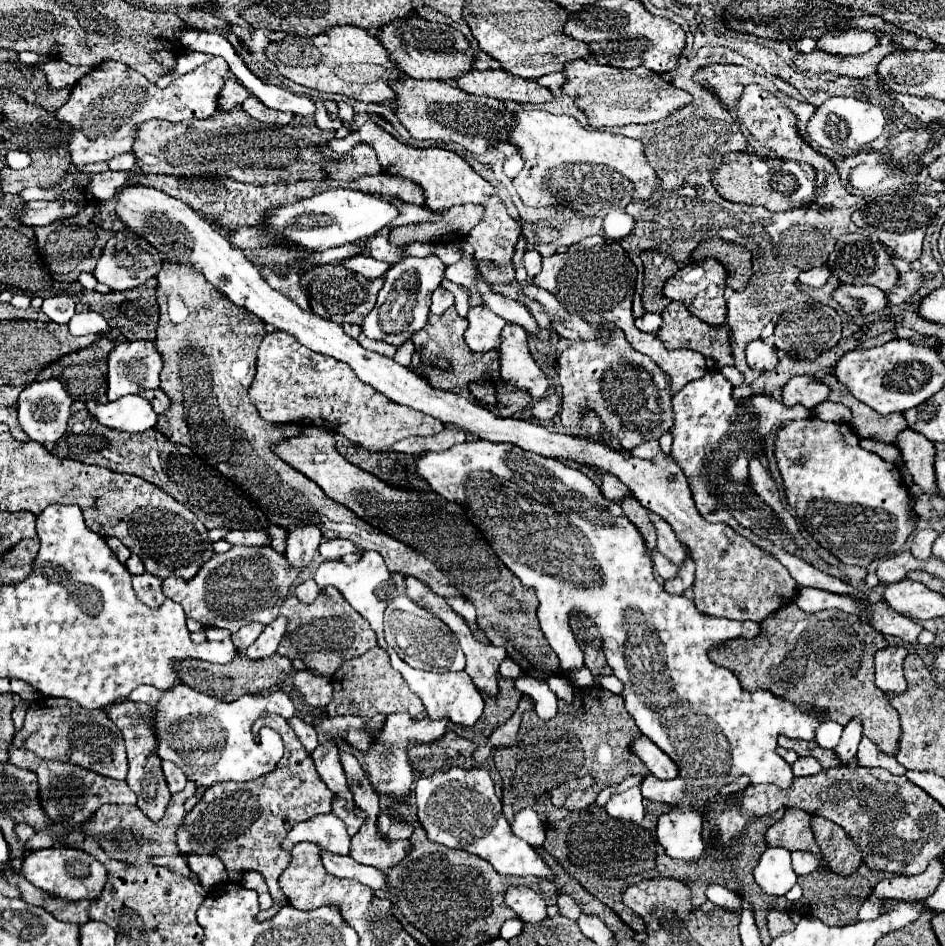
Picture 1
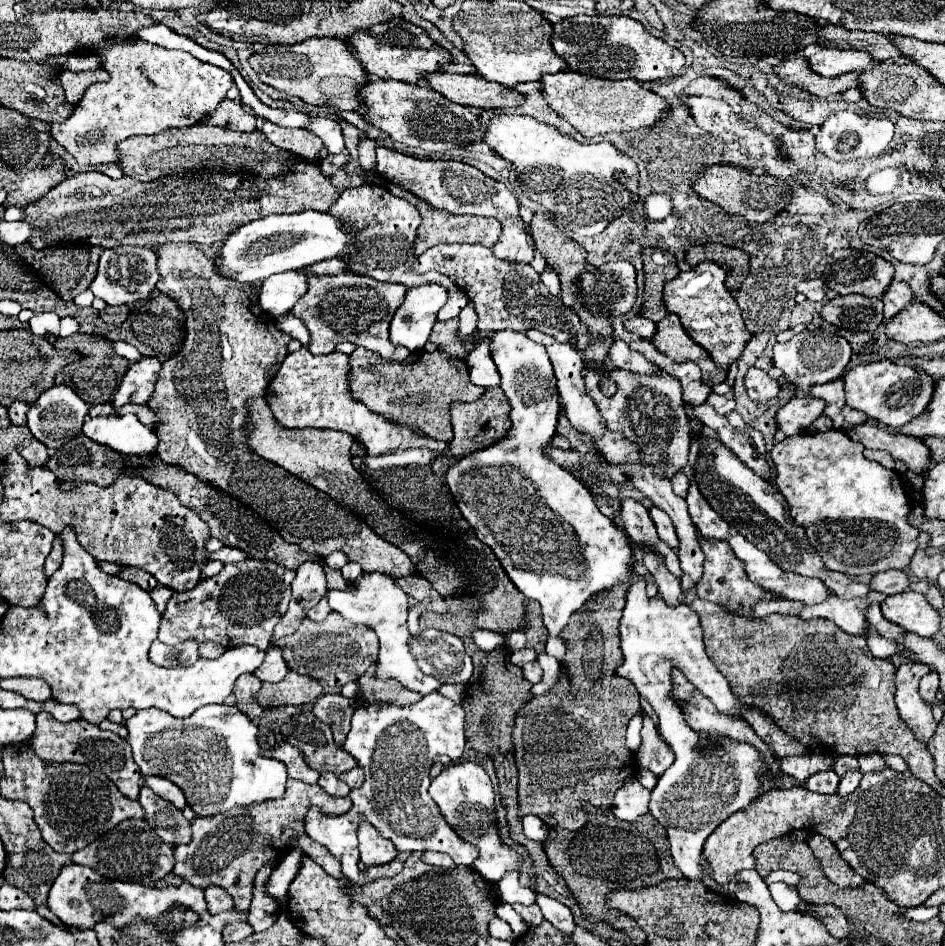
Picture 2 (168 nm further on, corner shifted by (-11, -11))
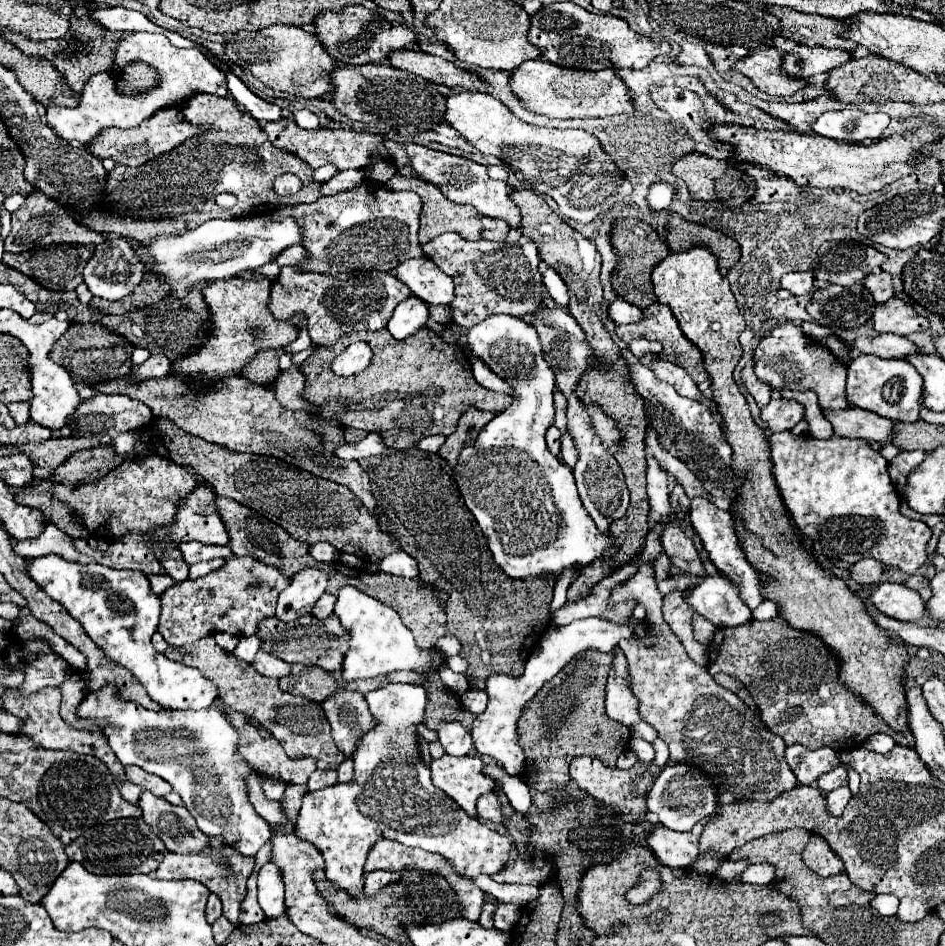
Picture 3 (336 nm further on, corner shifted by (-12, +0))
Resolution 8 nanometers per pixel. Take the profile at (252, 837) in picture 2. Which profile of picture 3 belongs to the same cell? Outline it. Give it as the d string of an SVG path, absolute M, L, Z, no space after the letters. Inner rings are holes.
M209 837L209 853L189 853L189 855L177 855L177 853L165 853L165 859L161 861L159 869L157 869L157 879L195 879L199 883L203 883L211 893L219 895L221 903L223 903L223 915L233 923L239 925L239 909L241 909L241 901L245 899L247 893L247 879L253 871L253 857L241 857L241 853L237 853L235 845L227 843L221 837ZM217 857L225 857L225 861L229 861L231 869L233 869L233 877L229 877L229 873L223 871L225 865L221 865L217 861Z

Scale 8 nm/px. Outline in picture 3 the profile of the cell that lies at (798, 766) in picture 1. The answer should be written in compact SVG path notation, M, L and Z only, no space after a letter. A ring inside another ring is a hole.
M839 765L837 769L831 769L829 773L823 773L819 779L817 779L817 787L823 789L825 793L841 787L841 785L847 785L847 771L843 765Z

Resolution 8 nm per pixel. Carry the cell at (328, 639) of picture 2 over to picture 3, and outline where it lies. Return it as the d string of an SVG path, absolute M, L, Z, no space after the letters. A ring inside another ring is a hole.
M311 613L303 615L297 621L283 623L277 617L269 617L259 625L257 637L263 641L263 649L281 657L287 663L303 663L303 665L317 665L329 673L341 671L341 661L345 659L345 649L349 649L349 633L343 629L339 617L333 613L325 621L315 619Z

